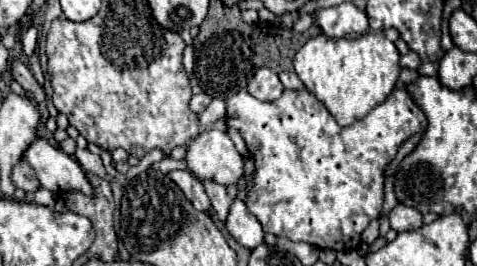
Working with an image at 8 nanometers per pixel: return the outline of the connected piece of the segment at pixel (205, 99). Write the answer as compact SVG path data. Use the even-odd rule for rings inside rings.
M201 92L201 94L197 94L197 96L191 98L191 110L197 112L197 114L201 114L209 106L209 102L211 102L211 96L205 94L205 92Z

